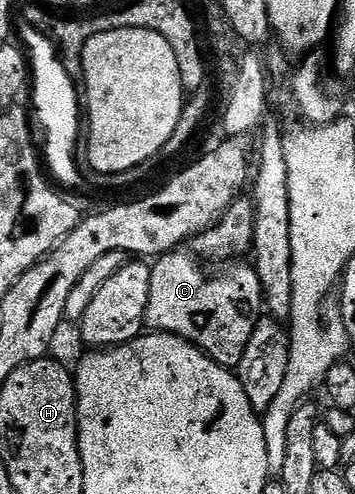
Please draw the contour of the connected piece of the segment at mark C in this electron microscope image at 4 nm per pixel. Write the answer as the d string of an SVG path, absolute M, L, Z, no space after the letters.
M180 248L154 259L149 276L149 308L145 312L148 331L172 334L193 343L198 350L219 366L237 368L249 336L264 317L265 305L261 280L254 265L227 264L222 267L223 278L210 278L202 270L194 253Z

